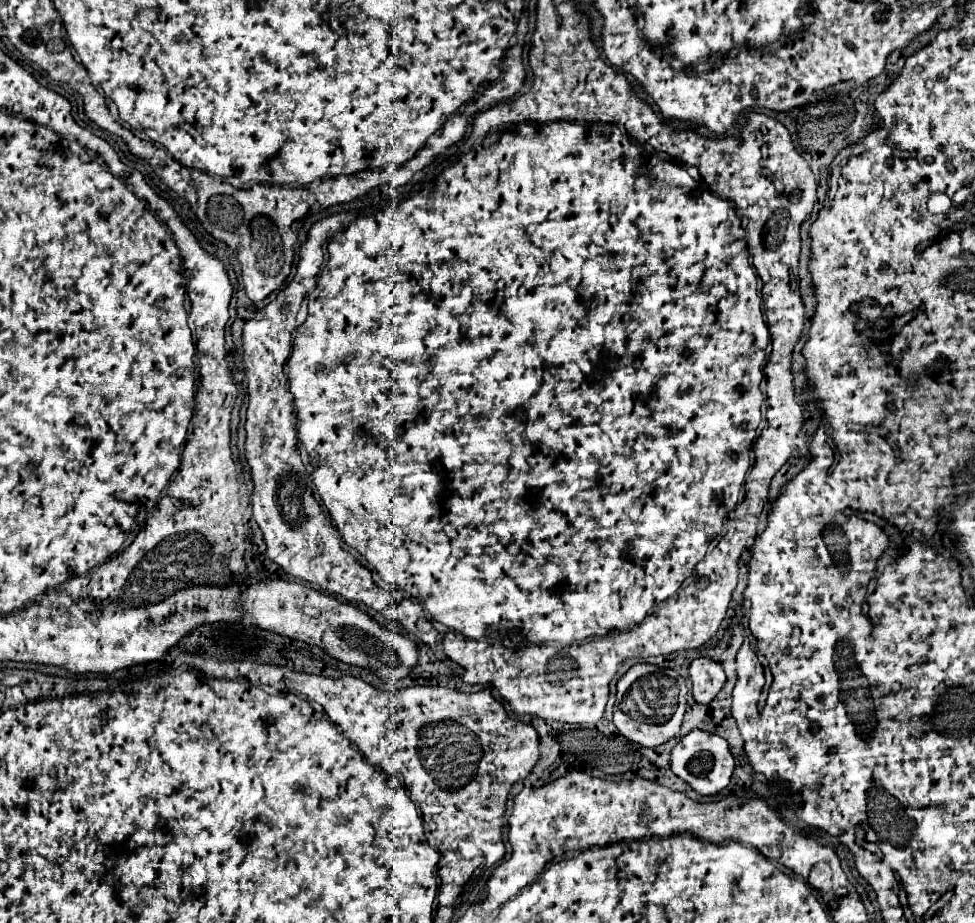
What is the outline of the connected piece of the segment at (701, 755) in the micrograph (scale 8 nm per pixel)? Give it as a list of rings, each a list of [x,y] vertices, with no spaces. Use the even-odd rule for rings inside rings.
[[[696,728],[696,730],[688,732],[686,736],[682,736],[680,742],[674,746],[672,758],[670,758],[670,768],[678,778],[688,782],[692,790],[696,790],[702,796],[710,796],[710,794],[718,794],[720,790],[724,790],[728,786],[730,776],[734,772],[734,756],[730,754],[728,742],[724,738]]]

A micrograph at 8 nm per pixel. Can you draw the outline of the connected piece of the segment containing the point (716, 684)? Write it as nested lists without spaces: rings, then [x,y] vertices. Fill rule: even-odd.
[[[712,658],[692,660],[690,678],[692,678],[692,694],[698,704],[708,704],[726,682],[722,664]]]

